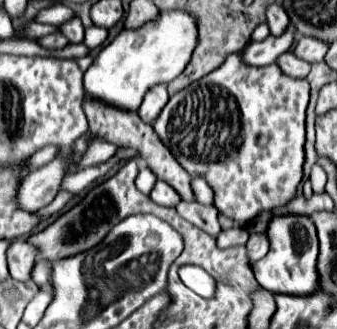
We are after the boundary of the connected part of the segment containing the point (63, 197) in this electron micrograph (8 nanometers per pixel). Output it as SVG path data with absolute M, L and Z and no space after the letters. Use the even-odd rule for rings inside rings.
M61 191L49 207L45 207L45 209L41 209L41 211L39 211L39 215L41 215L41 217L47 217L47 215L53 215L53 213L61 211L61 209L63 209L63 207L73 199L73 197L75 197L75 195L73 195L73 193L69 195L69 191Z

